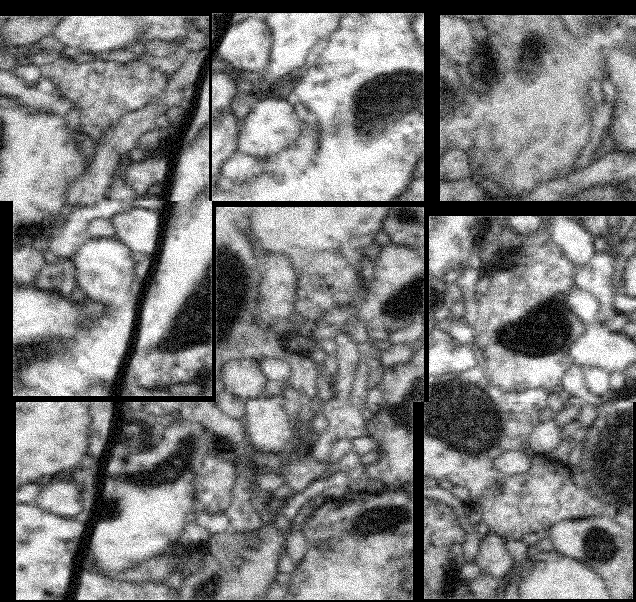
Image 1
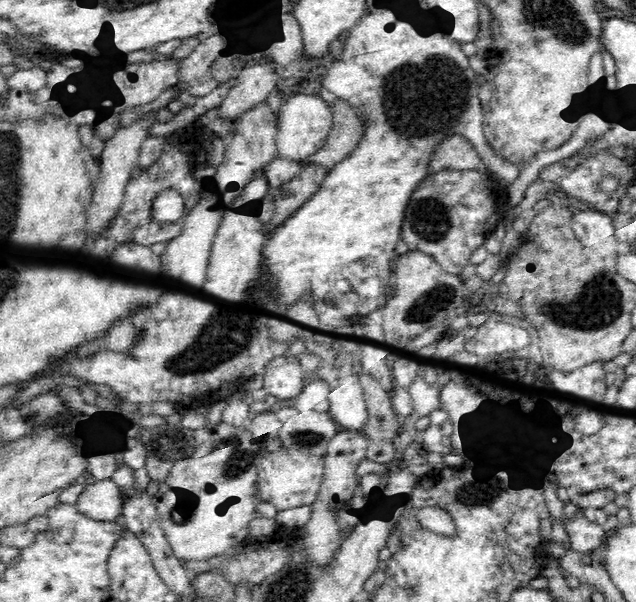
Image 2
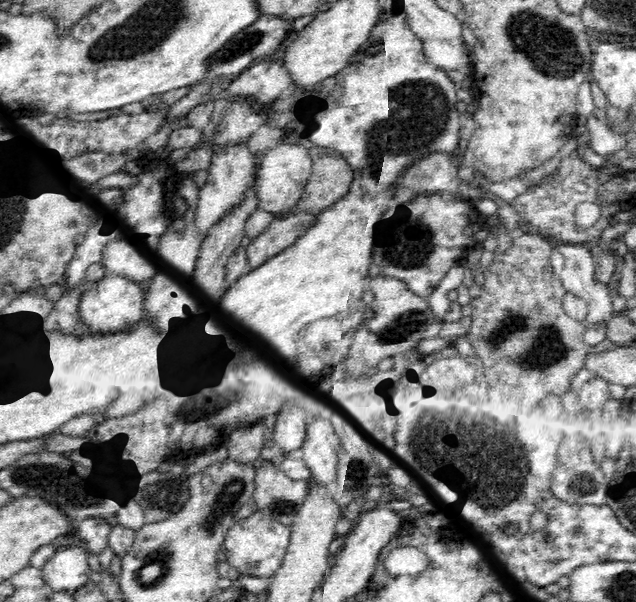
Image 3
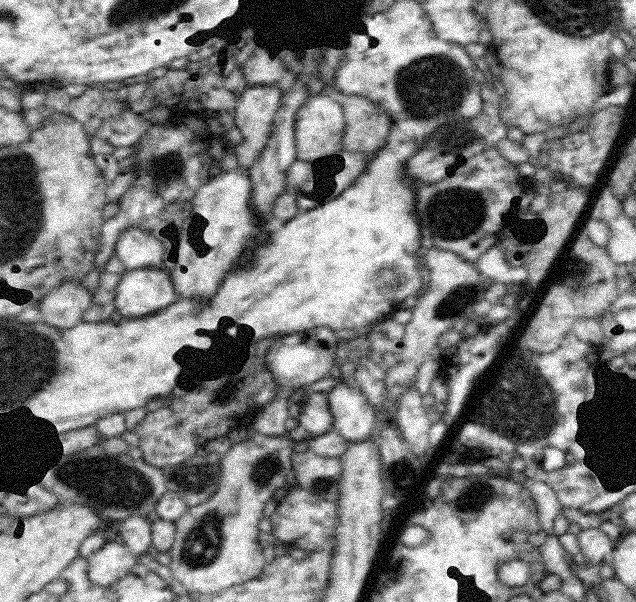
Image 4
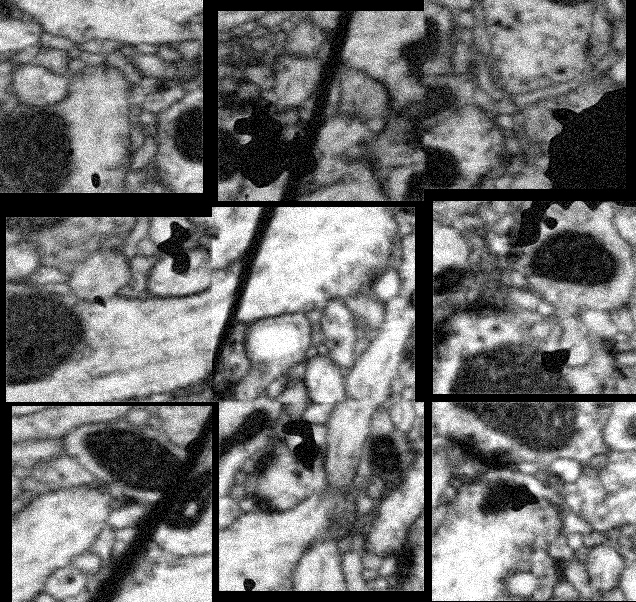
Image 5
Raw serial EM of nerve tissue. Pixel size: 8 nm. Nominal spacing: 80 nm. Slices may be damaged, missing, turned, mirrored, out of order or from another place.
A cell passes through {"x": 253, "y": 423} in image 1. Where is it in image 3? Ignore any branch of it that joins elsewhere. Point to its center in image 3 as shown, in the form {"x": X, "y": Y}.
{"x": 321, "y": 447}

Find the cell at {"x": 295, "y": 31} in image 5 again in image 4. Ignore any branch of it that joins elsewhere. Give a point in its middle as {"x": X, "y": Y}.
{"x": 264, "y": 67}

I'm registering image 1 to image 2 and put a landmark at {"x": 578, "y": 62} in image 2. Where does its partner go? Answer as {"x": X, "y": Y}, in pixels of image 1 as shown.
{"x": 581, "y": 85}

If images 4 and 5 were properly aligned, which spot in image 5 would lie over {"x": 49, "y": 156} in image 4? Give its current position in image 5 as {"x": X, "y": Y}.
{"x": 82, "y": 113}

